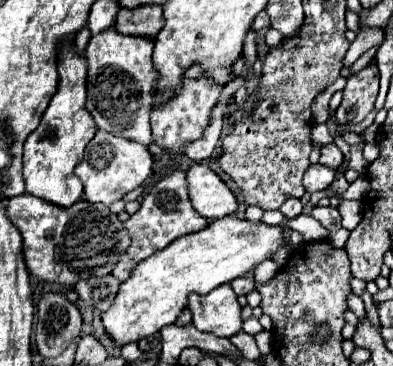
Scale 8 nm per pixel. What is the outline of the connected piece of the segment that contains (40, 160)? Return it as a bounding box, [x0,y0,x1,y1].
[24,40,96,208]

